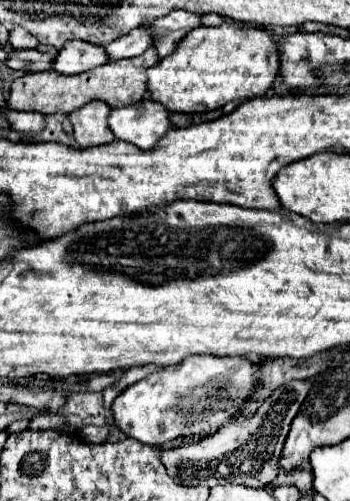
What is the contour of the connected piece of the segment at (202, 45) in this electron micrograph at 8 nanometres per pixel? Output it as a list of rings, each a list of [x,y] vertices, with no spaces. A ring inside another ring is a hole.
[[[228,19],[218,27],[198,27],[190,31],[170,55],[162,57],[154,67],[146,69],[148,77],[146,85],[152,101],[162,103],[168,111],[200,113],[220,109],[230,101],[248,101],[264,95],[272,87],[276,73],[278,73],[278,49],[272,35],[262,27],[250,27]]]

